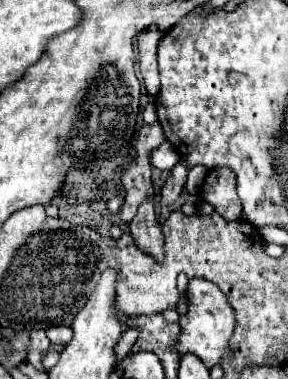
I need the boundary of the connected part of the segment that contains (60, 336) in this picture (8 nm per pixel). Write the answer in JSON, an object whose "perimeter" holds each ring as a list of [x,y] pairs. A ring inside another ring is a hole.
{"perimeter":[[[51,327],[47,329],[51,343],[67,343],[71,339],[71,327]]]}

